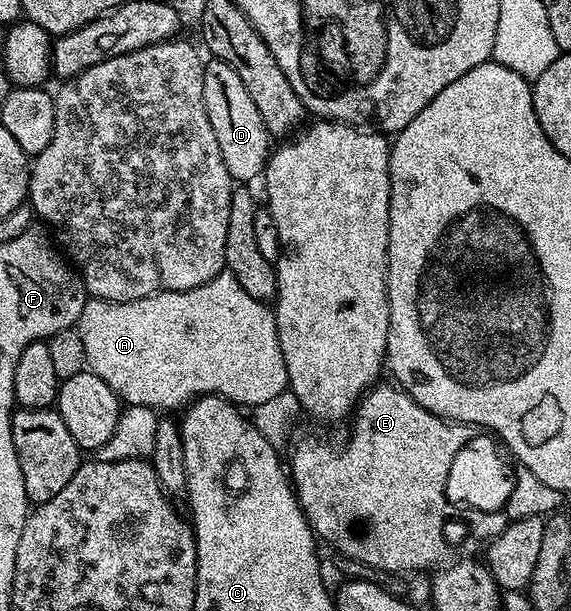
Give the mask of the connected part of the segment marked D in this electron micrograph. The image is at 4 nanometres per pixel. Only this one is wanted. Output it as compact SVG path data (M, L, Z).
M208 62L203 68L203 96L209 125L213 125L217 137L217 149L221 149L221 161L225 161L225 169L229 169L232 180L239 185L250 184L250 179L258 180L267 169L273 139L268 135L265 121L261 121L261 113L257 113L257 105L253 105L253 97L249 97L241 77L237 77L229 65Z

